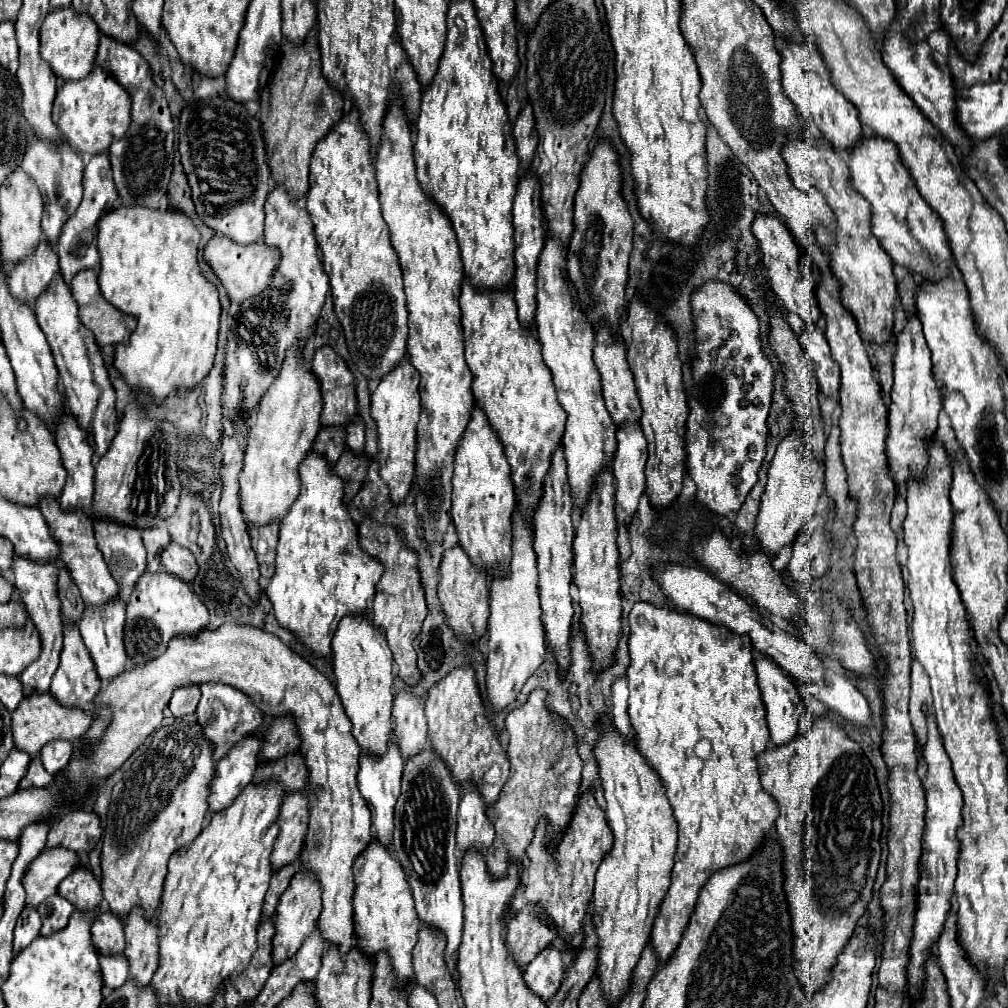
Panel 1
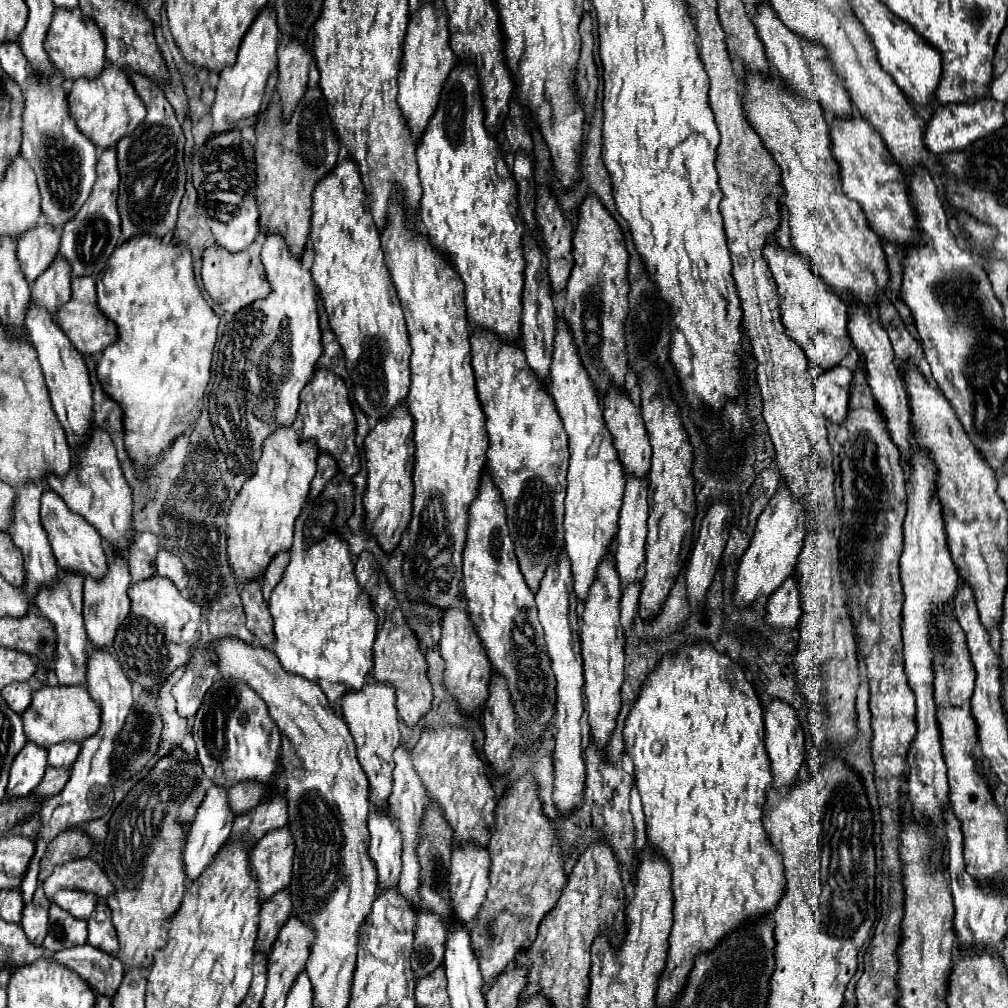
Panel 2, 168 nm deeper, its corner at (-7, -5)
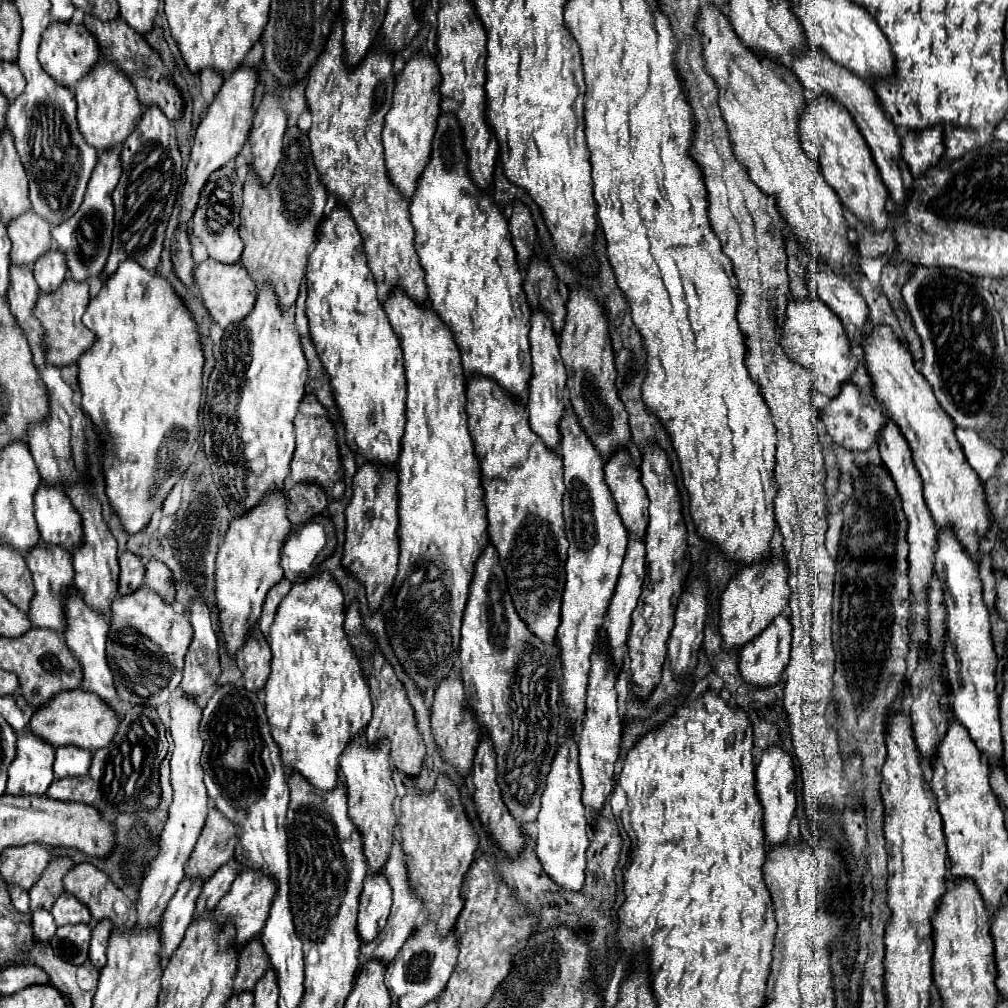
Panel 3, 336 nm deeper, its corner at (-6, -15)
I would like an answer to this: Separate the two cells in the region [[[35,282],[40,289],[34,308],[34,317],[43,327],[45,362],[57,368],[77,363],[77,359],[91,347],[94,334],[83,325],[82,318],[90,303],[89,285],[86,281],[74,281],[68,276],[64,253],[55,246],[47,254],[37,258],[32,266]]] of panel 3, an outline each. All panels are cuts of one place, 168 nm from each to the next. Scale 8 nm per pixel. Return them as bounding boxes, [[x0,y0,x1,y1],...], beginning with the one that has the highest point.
[[32,246,68,293],[34,276,94,368]]

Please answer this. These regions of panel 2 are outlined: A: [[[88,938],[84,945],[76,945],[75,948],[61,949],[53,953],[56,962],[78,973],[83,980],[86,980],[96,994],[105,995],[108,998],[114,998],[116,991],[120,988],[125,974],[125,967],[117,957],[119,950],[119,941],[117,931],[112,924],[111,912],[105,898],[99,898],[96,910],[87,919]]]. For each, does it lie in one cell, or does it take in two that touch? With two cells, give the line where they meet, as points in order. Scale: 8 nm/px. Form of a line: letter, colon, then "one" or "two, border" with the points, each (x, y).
A: two, border (87, 943), (102, 951), (116, 954)

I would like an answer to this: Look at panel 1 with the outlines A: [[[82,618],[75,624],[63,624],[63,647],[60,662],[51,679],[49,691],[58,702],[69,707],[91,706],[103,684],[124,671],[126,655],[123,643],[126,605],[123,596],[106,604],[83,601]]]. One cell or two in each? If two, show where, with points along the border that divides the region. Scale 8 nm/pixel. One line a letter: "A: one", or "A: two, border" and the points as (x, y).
A: two, border (78, 625), (77, 629), (80, 638), (94, 663), (96, 674), (104, 682)

